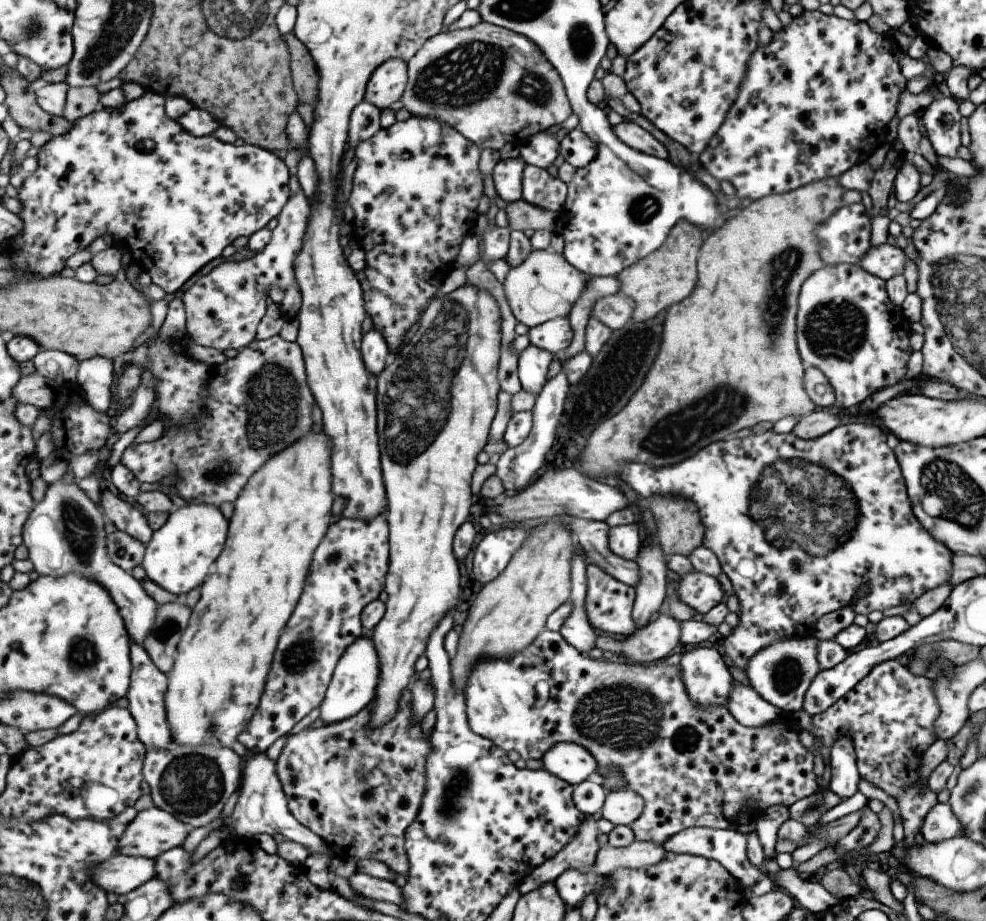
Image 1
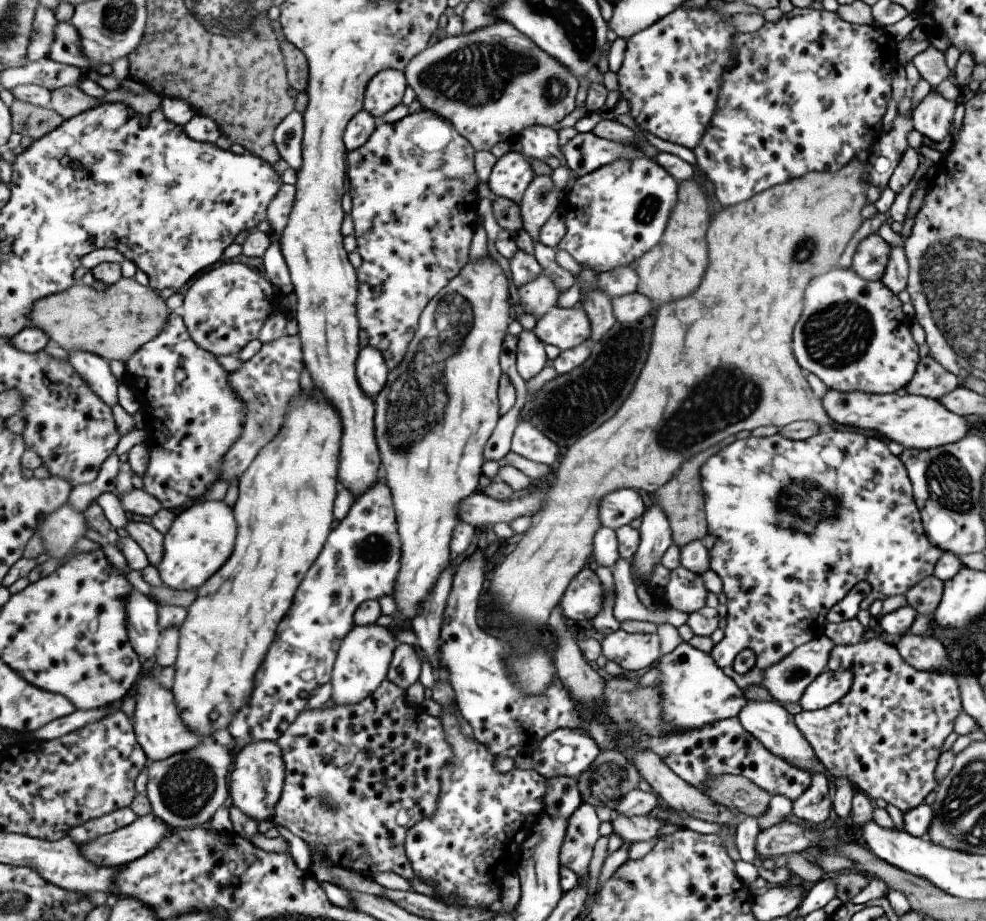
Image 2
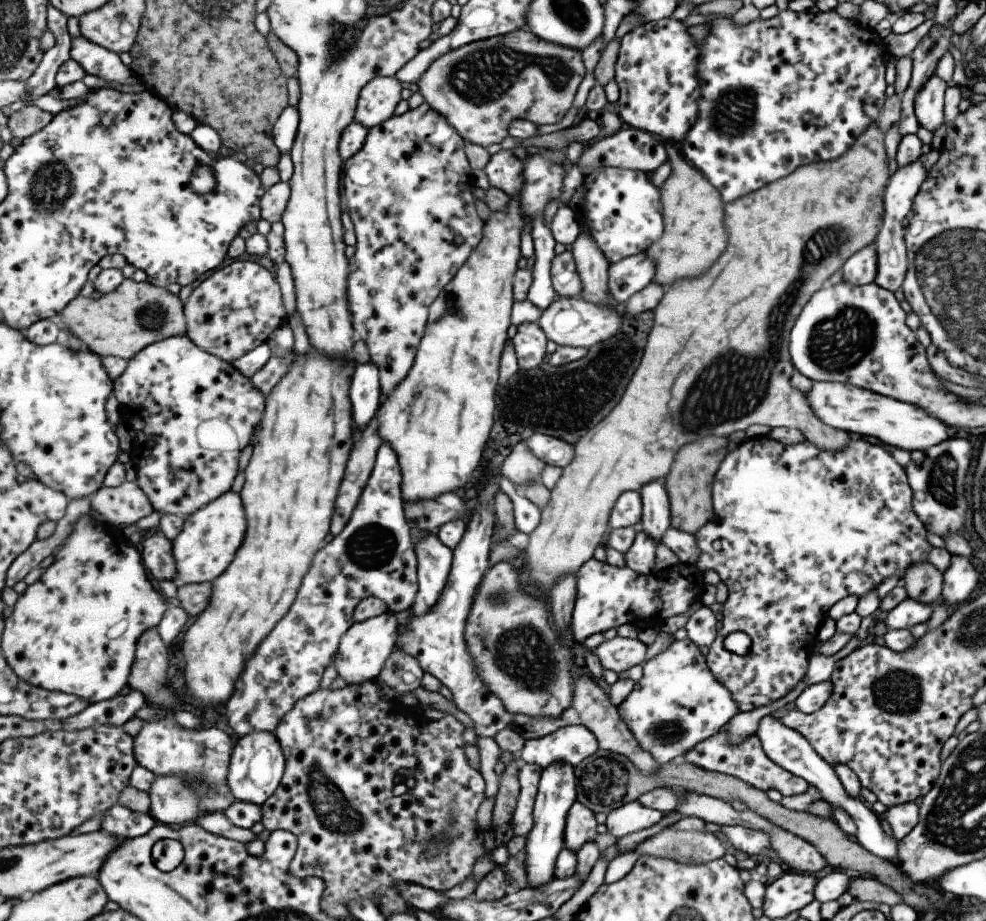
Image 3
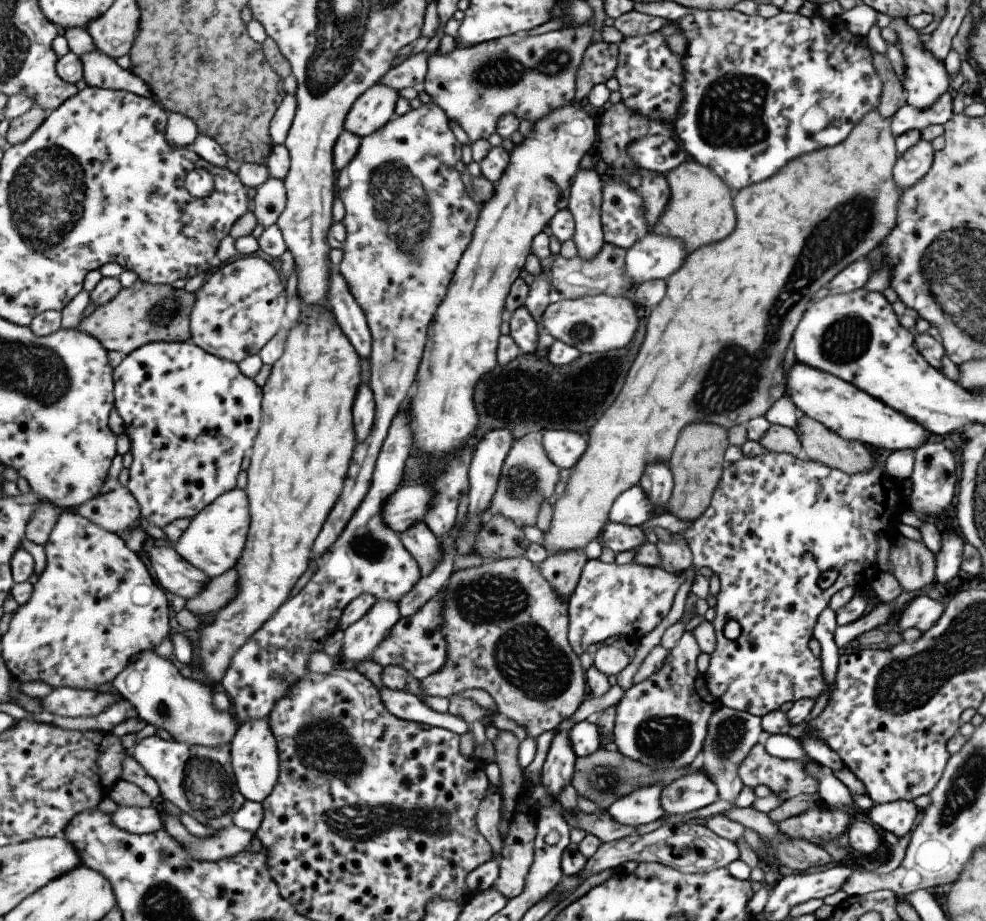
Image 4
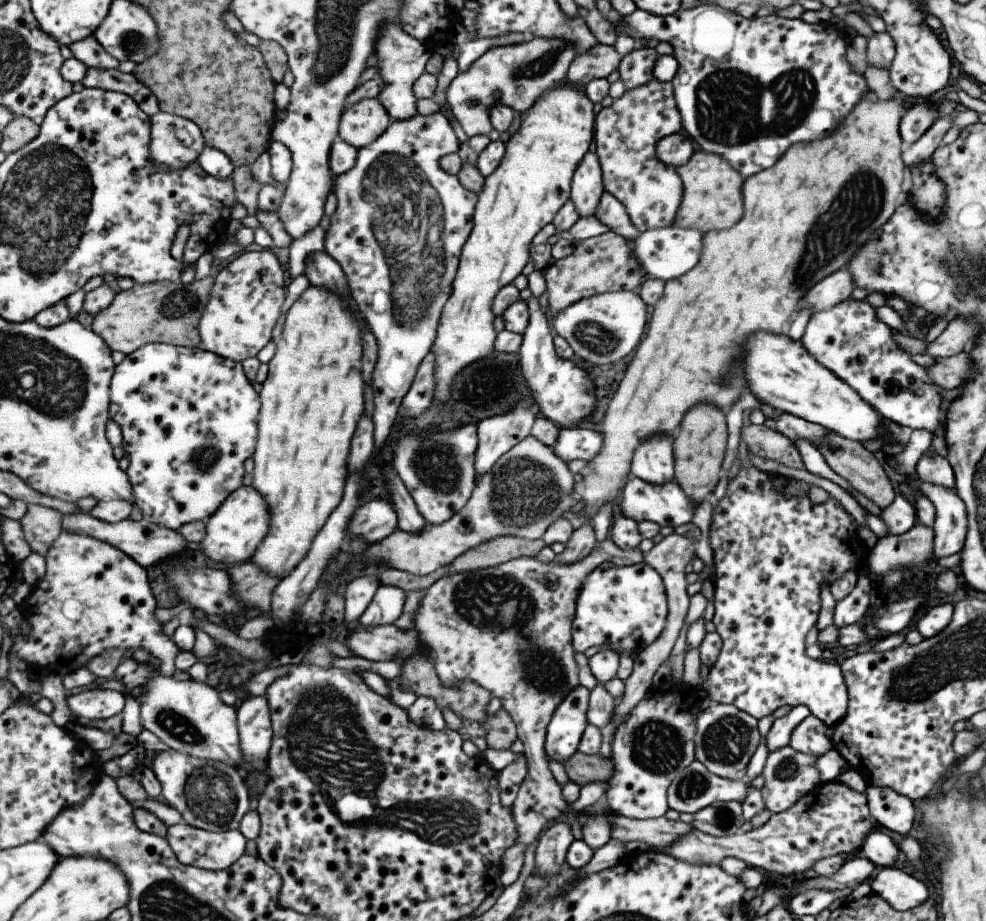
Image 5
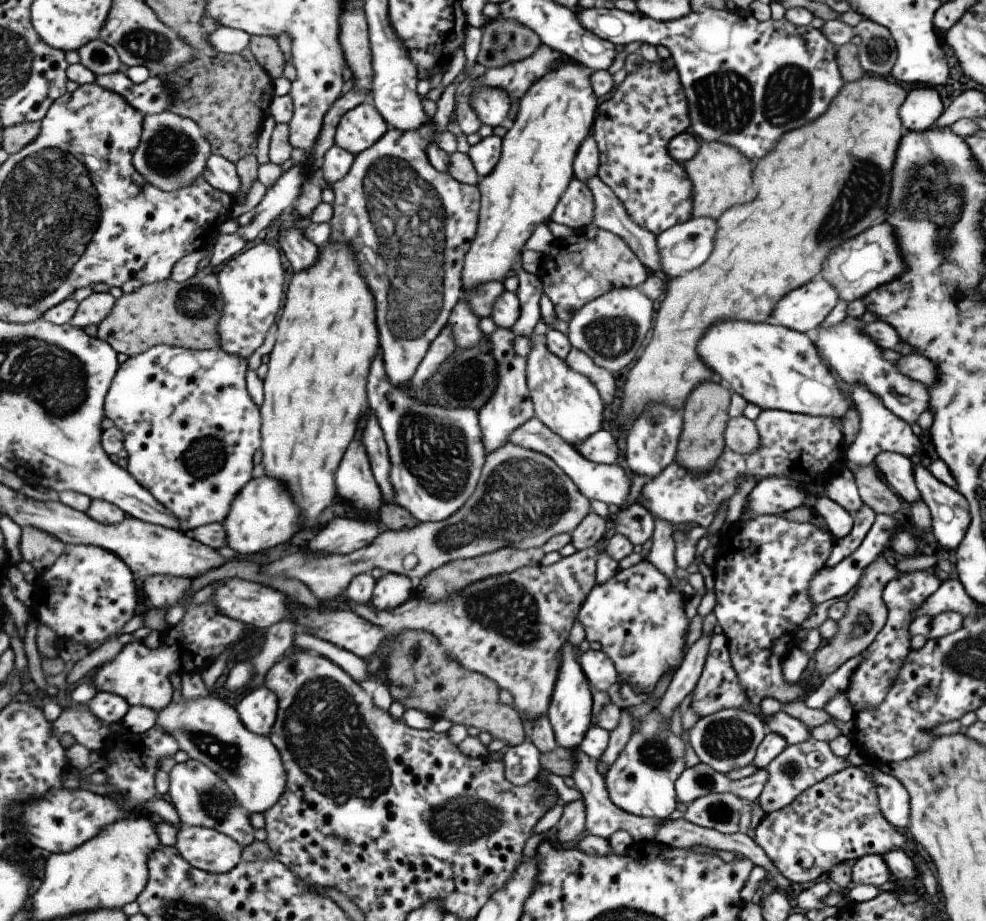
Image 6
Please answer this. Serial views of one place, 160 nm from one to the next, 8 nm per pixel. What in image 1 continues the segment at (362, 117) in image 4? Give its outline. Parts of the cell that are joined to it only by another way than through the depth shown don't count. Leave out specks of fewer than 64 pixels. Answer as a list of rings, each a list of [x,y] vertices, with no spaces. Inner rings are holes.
[[[389,59],[371,77],[366,88],[366,100],[381,110],[388,109],[402,100],[409,82],[408,62],[403,59]]]

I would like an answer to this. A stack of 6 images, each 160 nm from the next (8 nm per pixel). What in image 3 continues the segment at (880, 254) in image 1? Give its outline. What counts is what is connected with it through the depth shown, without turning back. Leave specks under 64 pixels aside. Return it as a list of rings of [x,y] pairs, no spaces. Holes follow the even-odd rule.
[[[867,244],[852,256],[849,256],[841,270],[842,281],[851,286],[874,283],[877,274],[877,254],[875,244]]]

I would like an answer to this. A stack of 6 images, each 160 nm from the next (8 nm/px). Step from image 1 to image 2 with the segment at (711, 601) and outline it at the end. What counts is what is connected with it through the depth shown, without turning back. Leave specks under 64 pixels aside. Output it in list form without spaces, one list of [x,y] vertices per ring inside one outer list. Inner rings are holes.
[[[681,566],[669,573],[668,583],[664,586],[666,607],[691,614],[705,606],[707,589],[703,587],[700,575],[689,572]]]

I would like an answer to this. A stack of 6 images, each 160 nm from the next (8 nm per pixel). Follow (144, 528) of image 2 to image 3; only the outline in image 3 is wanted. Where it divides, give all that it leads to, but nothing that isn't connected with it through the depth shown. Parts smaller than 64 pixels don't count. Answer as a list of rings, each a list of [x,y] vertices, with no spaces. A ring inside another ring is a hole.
[[[153,534],[142,543],[142,558],[154,580],[173,581],[179,570],[175,564],[174,546],[163,534]]]

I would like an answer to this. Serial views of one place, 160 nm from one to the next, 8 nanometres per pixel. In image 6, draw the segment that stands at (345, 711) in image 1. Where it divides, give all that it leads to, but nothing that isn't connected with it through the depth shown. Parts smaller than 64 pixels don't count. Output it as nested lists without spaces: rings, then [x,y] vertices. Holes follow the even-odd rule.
[[[386,573],[377,580],[371,604],[379,610],[389,610],[413,598],[415,582],[407,575]]]

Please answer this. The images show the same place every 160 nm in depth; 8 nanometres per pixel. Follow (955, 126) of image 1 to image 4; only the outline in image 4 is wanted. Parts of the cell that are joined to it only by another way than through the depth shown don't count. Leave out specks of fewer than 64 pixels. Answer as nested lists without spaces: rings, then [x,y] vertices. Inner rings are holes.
[[[897,17],[895,20],[895,36],[902,56],[902,79],[901,86],[905,92],[906,104],[922,109],[931,106],[941,94],[949,87],[949,77],[942,61],[935,58],[924,47],[925,36],[920,35],[917,29],[911,28],[904,18]]]

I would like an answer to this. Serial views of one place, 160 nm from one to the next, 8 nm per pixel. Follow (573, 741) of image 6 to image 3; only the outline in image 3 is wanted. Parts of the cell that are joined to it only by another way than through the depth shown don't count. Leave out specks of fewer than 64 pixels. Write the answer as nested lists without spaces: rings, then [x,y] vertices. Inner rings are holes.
[[[555,762],[543,772],[540,788],[534,807],[534,826],[527,836],[527,878],[529,887],[539,888],[549,884],[556,877],[559,854],[566,847],[567,818],[571,808],[578,801],[578,779],[576,768],[567,762]]]

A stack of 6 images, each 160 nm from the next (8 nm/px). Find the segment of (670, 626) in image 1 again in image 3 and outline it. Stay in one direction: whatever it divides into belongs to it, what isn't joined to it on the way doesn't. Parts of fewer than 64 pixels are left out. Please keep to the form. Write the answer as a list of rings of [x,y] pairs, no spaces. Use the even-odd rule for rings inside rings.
[[[616,636],[603,642],[594,652],[605,669],[621,674],[633,666],[647,662],[647,647],[648,645],[638,638]]]

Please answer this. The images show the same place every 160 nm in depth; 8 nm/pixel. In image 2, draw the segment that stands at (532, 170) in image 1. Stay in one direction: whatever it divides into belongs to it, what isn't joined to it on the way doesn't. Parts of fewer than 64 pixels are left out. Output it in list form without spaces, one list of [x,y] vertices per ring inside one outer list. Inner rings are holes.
[[[546,175],[536,176],[530,188],[527,189],[524,201],[520,204],[524,218],[524,230],[537,243],[541,242],[542,228],[553,213],[563,209],[559,201],[561,192],[555,188],[553,178]]]

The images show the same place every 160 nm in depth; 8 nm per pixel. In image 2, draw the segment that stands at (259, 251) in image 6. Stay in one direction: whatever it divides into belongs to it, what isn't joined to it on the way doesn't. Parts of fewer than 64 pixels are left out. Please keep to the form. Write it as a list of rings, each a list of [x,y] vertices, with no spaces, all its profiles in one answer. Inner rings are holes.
[[[241,262],[223,263],[218,268],[205,272],[196,278],[185,294],[180,308],[181,316],[190,330],[191,336],[200,347],[213,353],[216,357],[237,355],[251,340],[259,339],[261,329],[265,326],[271,315],[271,306],[267,302],[271,282],[257,274],[257,270],[251,270],[249,266]]]

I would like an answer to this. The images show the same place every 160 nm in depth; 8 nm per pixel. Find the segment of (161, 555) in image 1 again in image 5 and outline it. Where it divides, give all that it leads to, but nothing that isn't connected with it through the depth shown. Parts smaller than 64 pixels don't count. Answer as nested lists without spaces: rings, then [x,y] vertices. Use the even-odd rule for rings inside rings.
[[[243,485],[231,494],[226,504],[207,522],[206,537],[199,544],[199,552],[204,553],[212,561],[235,564],[252,558],[258,552],[259,546],[271,530],[271,510],[267,500],[255,485]]]

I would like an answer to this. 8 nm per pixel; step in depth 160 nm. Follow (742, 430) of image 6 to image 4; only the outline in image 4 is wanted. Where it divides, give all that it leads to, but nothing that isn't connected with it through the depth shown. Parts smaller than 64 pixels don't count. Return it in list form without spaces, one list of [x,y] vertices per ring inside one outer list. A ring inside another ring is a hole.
[[[769,425],[758,442],[767,453],[785,453],[798,459],[804,458],[801,439],[792,428]]]

